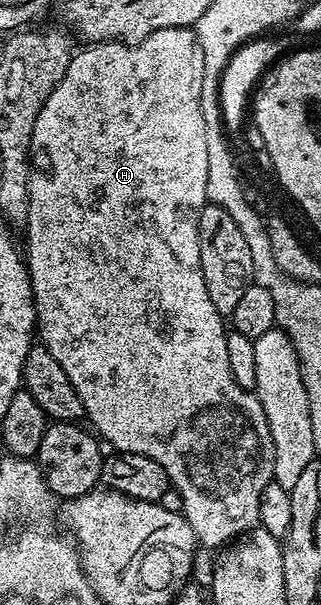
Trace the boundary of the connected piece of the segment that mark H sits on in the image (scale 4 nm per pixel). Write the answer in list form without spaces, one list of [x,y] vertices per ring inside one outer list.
[[[172,27],[171,29],[159,29],[151,33],[143,41],[138,43],[94,43],[84,48],[86,51],[78,50],[67,65],[67,73],[63,73],[63,81],[55,85],[53,92],[47,97],[39,117],[35,121],[35,133],[33,134],[34,144],[38,148],[45,150],[45,155],[49,158],[49,175],[34,174],[29,181],[30,187],[30,209],[27,232],[29,231],[29,251],[27,247],[27,266],[29,268],[29,280],[33,286],[33,300],[37,306],[37,331],[40,342],[63,365],[63,373],[67,373],[67,381],[75,385],[75,393],[79,393],[79,401],[83,401],[85,406],[85,419],[91,424],[92,430],[106,444],[110,443],[112,450],[126,455],[142,455],[151,457],[151,461],[159,461],[169,478],[170,488],[181,498],[179,510],[185,516],[186,521],[191,525],[195,533],[198,544],[204,547],[224,548],[233,542],[237,536],[247,531],[253,530],[260,524],[260,503],[263,497],[263,489],[267,489],[269,483],[274,482],[273,470],[275,469],[275,445],[271,441],[271,429],[267,425],[267,417],[263,413],[263,405],[258,401],[253,391],[243,389],[231,377],[231,364],[227,362],[227,323],[215,309],[211,302],[211,296],[207,293],[207,281],[203,281],[203,269],[199,261],[199,217],[201,210],[207,205],[207,125],[203,121],[203,77],[205,76],[205,58],[203,49],[197,40],[196,30],[187,27]]]

